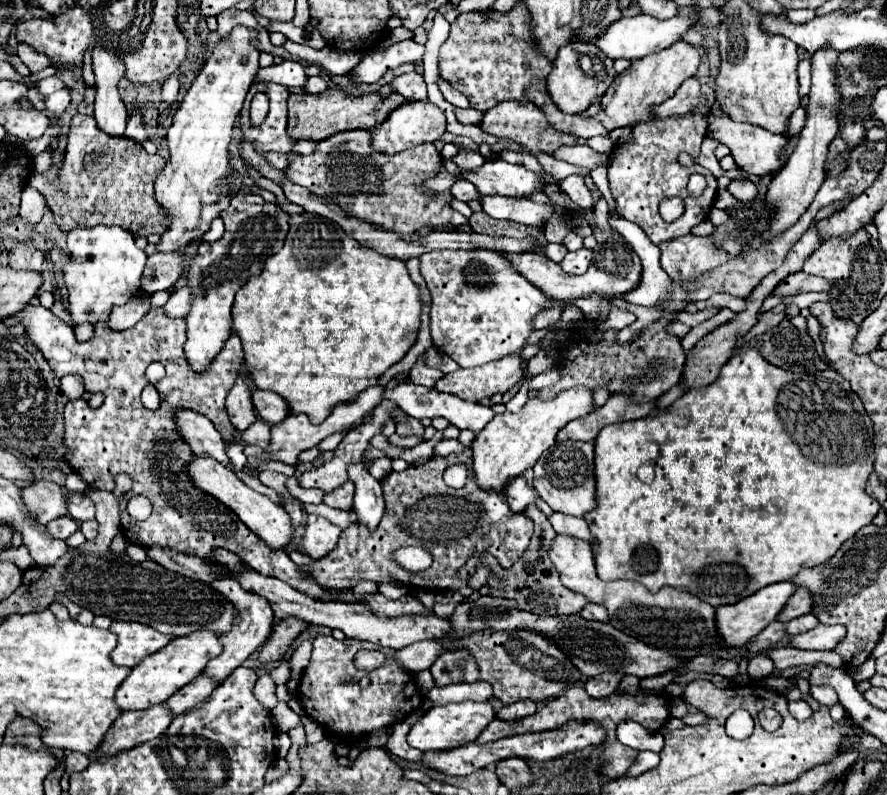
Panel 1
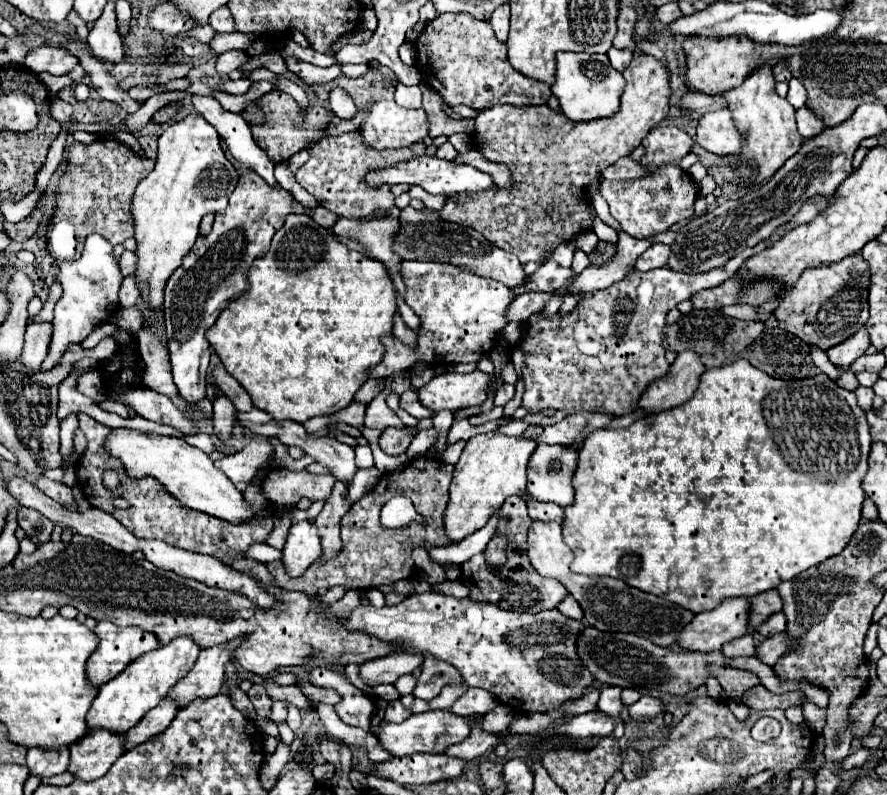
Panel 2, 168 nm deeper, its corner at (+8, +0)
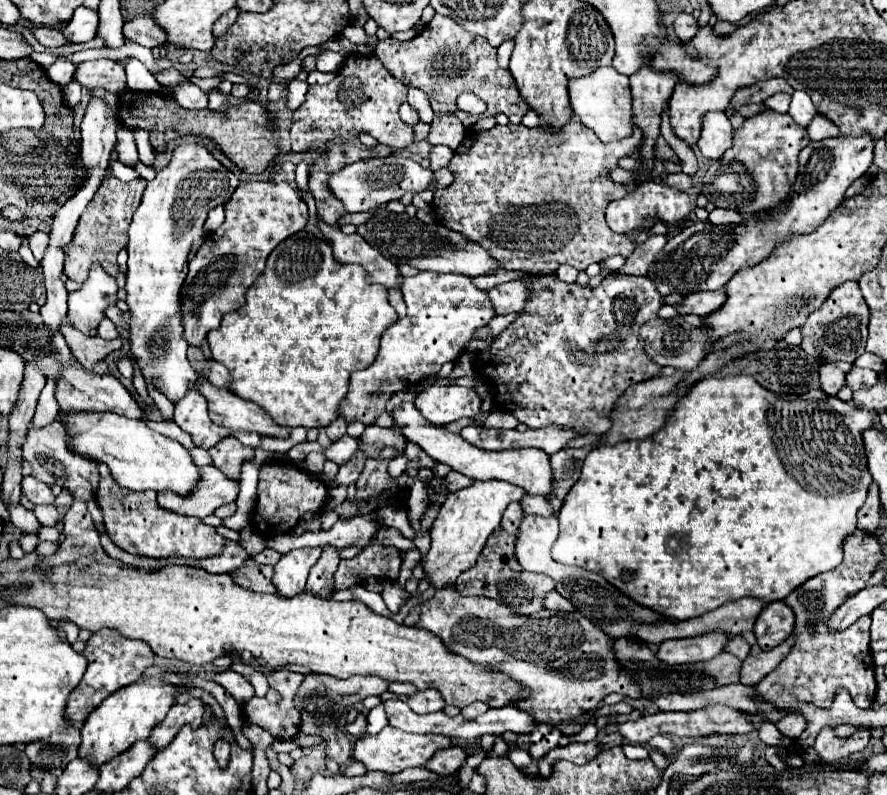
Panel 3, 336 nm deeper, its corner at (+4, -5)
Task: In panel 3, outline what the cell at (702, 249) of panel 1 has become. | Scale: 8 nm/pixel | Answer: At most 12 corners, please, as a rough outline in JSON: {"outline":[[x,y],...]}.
{"outline":[[650,235],[618,269],[622,275],[646,275],[664,235]]}

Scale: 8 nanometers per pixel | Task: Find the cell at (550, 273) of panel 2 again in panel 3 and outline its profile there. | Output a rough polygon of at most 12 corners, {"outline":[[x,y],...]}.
{"outline":[[524,281],[488,289],[496,315],[518,313],[528,289]]}

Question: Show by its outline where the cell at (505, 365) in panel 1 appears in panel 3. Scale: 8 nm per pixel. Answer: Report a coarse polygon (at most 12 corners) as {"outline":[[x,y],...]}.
{"outline":[[434,385],[414,405],[430,423],[474,417],[482,401],[470,387]]}

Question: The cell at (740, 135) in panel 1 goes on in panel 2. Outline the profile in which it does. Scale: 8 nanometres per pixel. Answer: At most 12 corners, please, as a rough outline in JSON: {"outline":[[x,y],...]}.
{"outline":[[728,108],[698,120],[696,142],[720,156],[740,154],[742,134]]}

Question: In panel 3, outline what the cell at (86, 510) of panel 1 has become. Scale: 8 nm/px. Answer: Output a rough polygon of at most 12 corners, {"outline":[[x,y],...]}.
{"outline":[[36,477],[22,479],[22,493],[32,503],[52,503],[54,495]]}

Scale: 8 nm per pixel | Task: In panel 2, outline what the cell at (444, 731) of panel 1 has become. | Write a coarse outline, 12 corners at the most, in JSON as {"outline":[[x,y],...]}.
{"outline":[[450,710],[382,722],[380,744],[394,756],[440,754],[470,734]]}

